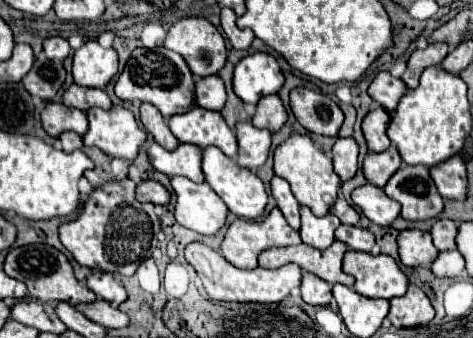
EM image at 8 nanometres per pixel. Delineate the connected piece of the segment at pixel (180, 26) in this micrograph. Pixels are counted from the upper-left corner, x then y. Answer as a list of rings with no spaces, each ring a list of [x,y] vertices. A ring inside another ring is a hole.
[[[187,17],[171,25],[163,47],[179,53],[195,79],[217,75],[227,61],[225,39],[203,17]]]

